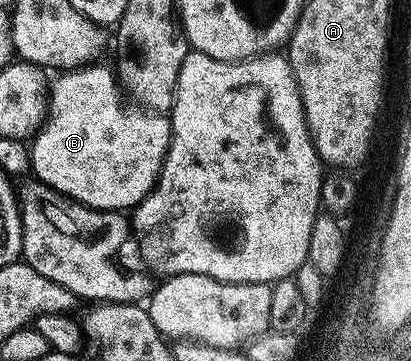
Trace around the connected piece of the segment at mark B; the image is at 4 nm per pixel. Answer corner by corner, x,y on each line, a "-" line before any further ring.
101,65
70,70
62,73
58,82
52,83
47,121
31,142
31,170
34,175
37,173
38,183
66,194
84,206
125,212
149,195
161,175
161,166
169,150
171,122
165,116
145,116
149,118
142,122
125,122
125,110
117,103
114,71

